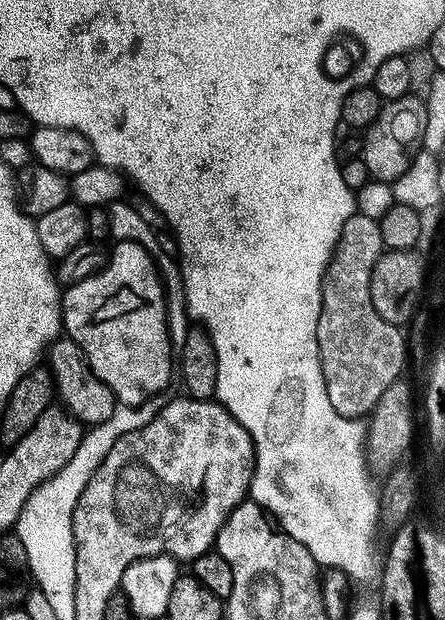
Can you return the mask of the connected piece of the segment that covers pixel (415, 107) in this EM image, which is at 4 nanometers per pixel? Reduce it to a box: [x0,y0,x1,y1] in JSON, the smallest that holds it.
[361,92,427,184]

